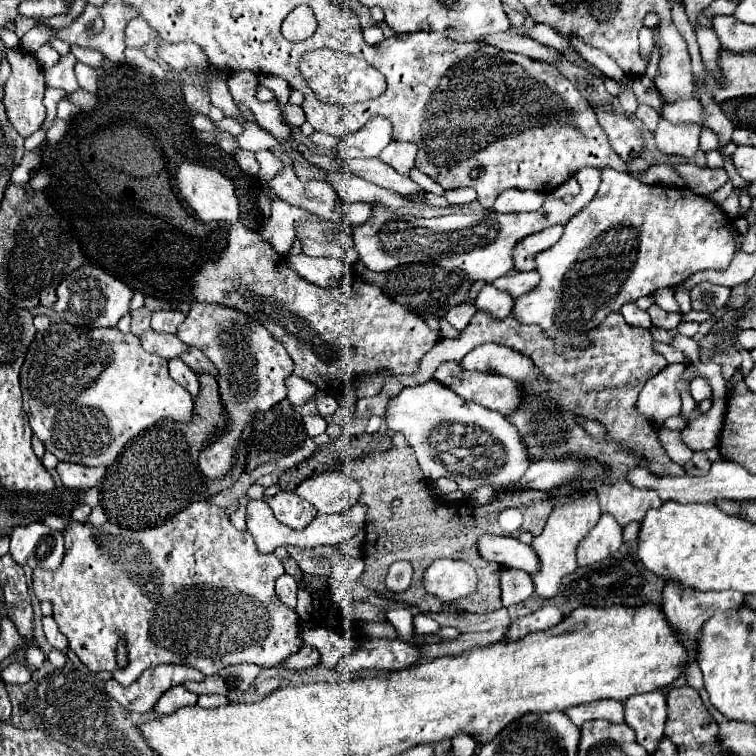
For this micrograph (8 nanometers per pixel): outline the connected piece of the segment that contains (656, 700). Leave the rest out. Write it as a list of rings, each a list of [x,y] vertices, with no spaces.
[[[661,691],[635,695],[625,701],[625,723],[635,729],[639,745],[651,755],[659,745],[659,737],[665,737],[667,705]]]

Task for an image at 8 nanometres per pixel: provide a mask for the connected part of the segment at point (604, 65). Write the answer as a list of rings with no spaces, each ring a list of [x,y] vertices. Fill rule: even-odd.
[[[569,37],[569,43],[583,55],[583,59],[585,61],[589,61],[593,67],[597,67],[601,73],[605,73],[607,77],[611,77],[611,79],[615,79],[615,81],[619,81],[625,73],[623,73],[623,69],[617,65],[617,61],[613,61],[607,53],[603,53],[603,51],[599,51],[599,49],[593,49],[593,47],[589,47],[587,43],[583,43],[583,39],[581,37]]]

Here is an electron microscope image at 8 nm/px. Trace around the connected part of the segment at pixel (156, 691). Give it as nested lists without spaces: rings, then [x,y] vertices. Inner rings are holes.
[[[159,665],[143,671],[143,675],[131,683],[129,687],[119,685],[115,679],[105,683],[105,691],[119,701],[125,709],[137,713],[149,713],[155,701],[175,685],[183,685],[187,681],[203,681],[205,675],[187,665]]]

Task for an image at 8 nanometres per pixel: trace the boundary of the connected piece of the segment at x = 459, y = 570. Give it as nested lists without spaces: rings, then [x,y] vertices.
[[[435,559],[423,575],[425,589],[443,601],[443,611],[451,613],[451,603],[467,597],[477,587],[475,569],[457,559]]]

